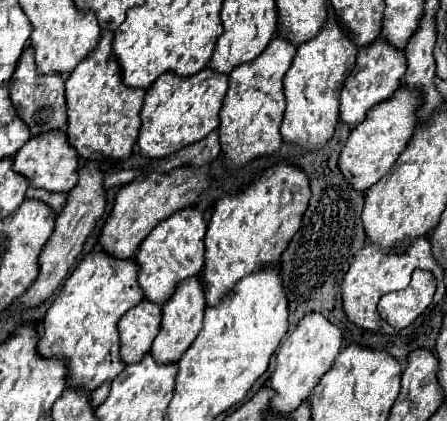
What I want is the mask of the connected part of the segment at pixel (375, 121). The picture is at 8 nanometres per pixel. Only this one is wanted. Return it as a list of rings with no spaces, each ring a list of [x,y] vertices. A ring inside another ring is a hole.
[[[400,85],[390,99],[374,105],[366,113],[366,119],[350,131],[350,137],[340,153],[340,169],[354,189],[366,191],[392,169],[394,161],[404,151],[414,133],[414,109],[418,109],[418,101],[422,99],[418,99],[414,89],[406,89],[406,85]]]

